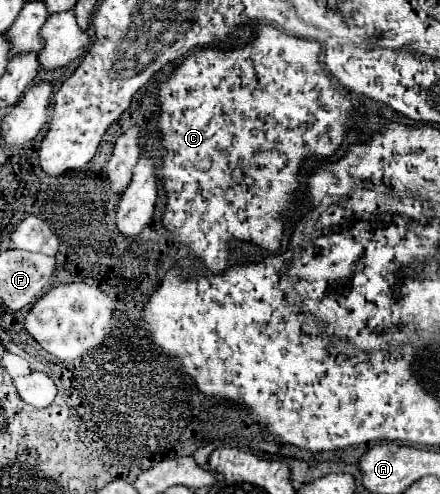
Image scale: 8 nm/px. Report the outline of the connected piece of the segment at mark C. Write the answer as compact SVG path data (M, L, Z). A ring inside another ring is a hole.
M261 24L255 32L255 38L243 48L237 48L237 50L231 50L231 52L199 50L199 52L191 54L173 72L173 76L165 84L161 84L161 88L159 88L161 148L167 150L165 162L163 162L163 186L167 190L167 208L165 208L165 214L163 214L163 222L165 222L165 228L171 230L173 236L177 236L179 242L189 244L193 254L199 256L205 262L205 266L213 272L221 272L227 266L227 250L231 248L229 246L231 240L247 240L247 242L253 242L253 244L257 244L257 246L261 246L269 252L275 252L279 248L281 234L283 234L283 224L285 224L283 212L289 208L289 204L297 202L295 192L299 190L297 170L299 170L301 158L305 158L305 156L319 156L319 158L331 156L333 150L337 150L341 146L343 134L351 126L349 116L351 116L353 104L345 96L339 94L335 84L331 84L331 80L327 78L327 74L325 74L325 70L319 62L319 54L321 54L321 44L319 42L295 38L295 36L289 36L289 34L281 32L275 26ZM247 178L253 180L253 188L243 186L243 180L247 180Z

